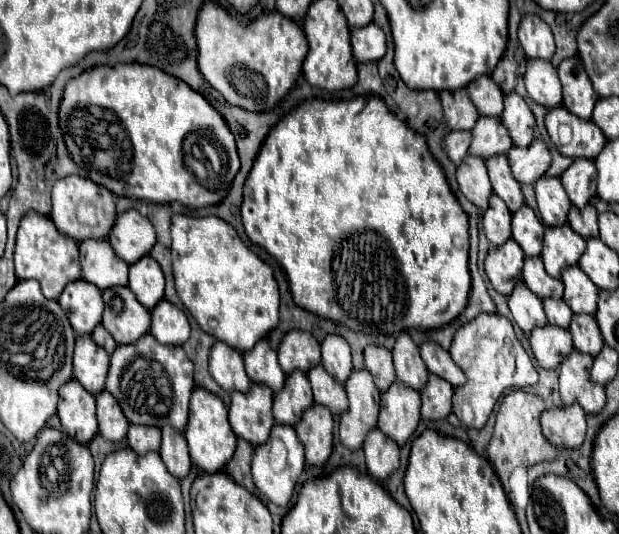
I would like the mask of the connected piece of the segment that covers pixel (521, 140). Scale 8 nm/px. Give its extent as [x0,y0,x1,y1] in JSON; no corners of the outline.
[501,94,535,146]

